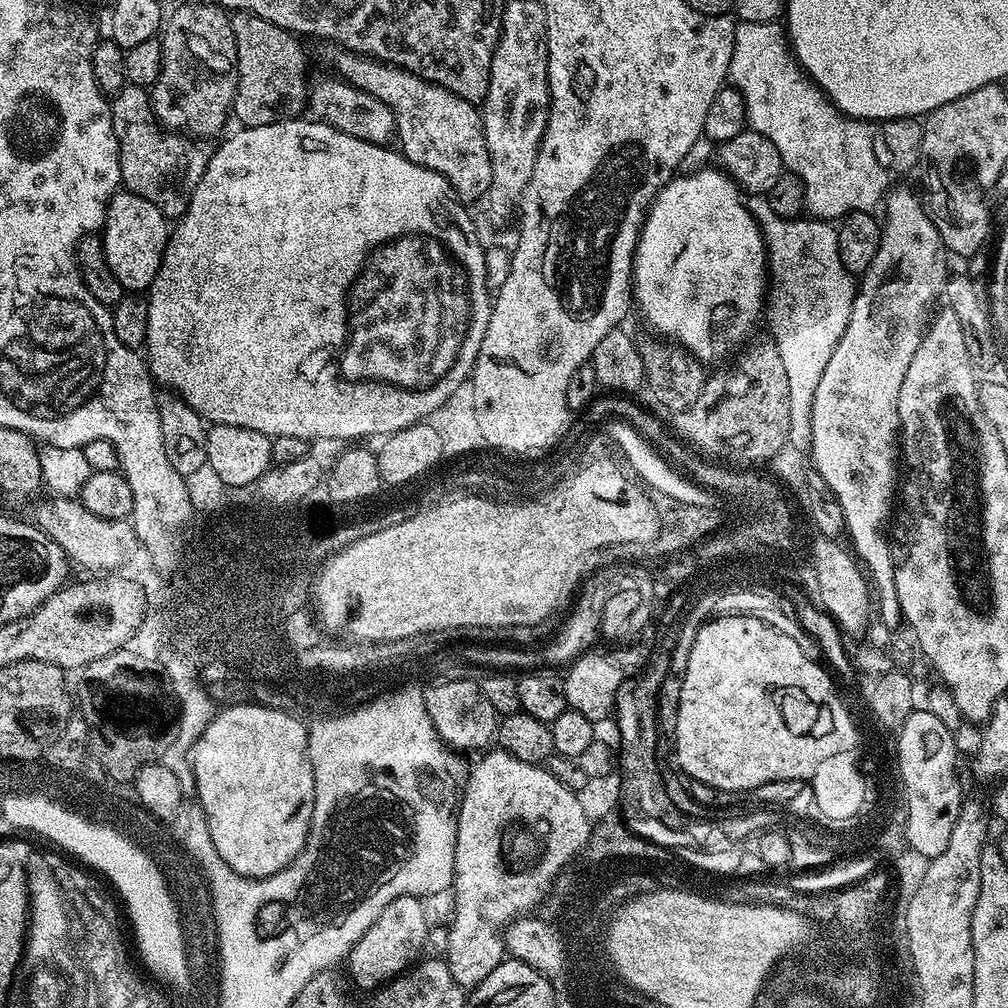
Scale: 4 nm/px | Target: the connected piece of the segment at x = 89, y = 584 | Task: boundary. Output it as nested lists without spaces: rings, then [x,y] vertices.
[[[98,574],[87,577],[88,580],[63,585],[29,613],[34,620],[40,620],[44,640],[50,644],[50,652],[38,657],[38,662],[50,662],[65,670],[80,670],[84,665],[125,647],[135,637],[144,620],[148,593],[138,581],[120,575],[124,574]]]

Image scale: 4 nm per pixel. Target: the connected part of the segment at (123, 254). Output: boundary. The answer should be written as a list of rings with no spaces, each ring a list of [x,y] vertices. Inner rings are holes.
[[[120,190],[108,203],[108,217],[102,229],[106,262],[110,262],[114,278],[118,278],[129,293],[143,293],[152,285],[160,269],[169,235],[169,217],[163,216],[154,202],[146,202],[146,198],[138,194]]]

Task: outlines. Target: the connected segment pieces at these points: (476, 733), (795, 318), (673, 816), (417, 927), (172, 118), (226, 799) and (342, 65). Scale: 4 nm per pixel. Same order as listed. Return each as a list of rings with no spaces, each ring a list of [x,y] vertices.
[[[475,679],[444,680],[441,684],[428,684],[423,693],[430,722],[434,722],[434,730],[449,749],[457,748],[460,752],[472,752],[475,748],[487,749],[493,743],[498,717],[494,706],[486,702],[486,694],[482,694]]]
[[[753,195],[747,201],[747,206],[752,211],[756,223],[760,226],[760,233],[764,235],[764,246],[768,249],[768,279],[770,283],[766,289],[766,320],[768,316],[768,328],[772,331],[770,340],[778,350],[778,358],[782,358],[782,367],[786,370],[786,383],[790,385],[790,430],[788,431],[788,440],[800,449],[808,450],[812,447],[812,403],[814,402],[814,394],[818,391],[818,380],[822,378],[822,370],[826,370],[826,362],[830,362],[830,354],[834,354],[834,346],[838,346],[838,342],[850,322],[850,314],[856,301],[858,284],[853,273],[848,272],[846,266],[842,266],[842,258],[838,254],[837,229],[831,223],[811,222],[812,224],[807,224],[806,221],[802,220],[803,218],[785,218],[772,208],[771,199],[765,198],[763,195]]]
[[[662,642],[662,651],[657,652],[654,658],[650,658],[643,665],[637,676],[621,679],[620,689],[616,695],[616,707],[614,709],[614,721],[616,728],[620,731],[620,744],[618,743],[618,773],[621,780],[621,794],[619,802],[619,811],[622,813],[622,819],[631,832],[639,830],[642,824],[642,816],[650,816],[654,820],[664,822],[666,826],[680,826],[688,817],[670,802],[670,794],[666,794],[666,786],[662,782],[662,774],[658,766],[658,749],[656,747],[656,737],[658,735],[658,721],[656,719],[656,699],[660,697],[660,687],[665,678],[670,674],[668,668],[672,664],[672,651],[674,645],[670,642]]]
[[[418,896],[394,898],[394,902],[390,902],[390,906],[382,910],[382,914],[378,914],[374,926],[370,926],[370,930],[366,930],[362,938],[358,938],[346,961],[347,975],[357,989],[379,989],[388,981],[407,972],[421,959],[430,927],[430,919],[428,920],[424,904],[425,901]]]
[[[215,2],[208,4],[184,4],[167,17],[159,37],[162,46],[162,70],[150,89],[152,112],[165,129],[191,134],[196,138],[216,136],[230,120],[232,100],[238,86],[238,58],[232,29],[232,16]]]
[[[249,702],[232,704],[229,708],[221,707],[213,720],[206,726],[206,730],[202,731],[196,744],[192,746],[190,755],[196,783],[195,799],[198,803],[200,802],[200,808],[204,811],[204,820],[208,823],[206,833],[210,838],[214,838],[214,850],[218,850],[218,854],[222,854],[222,862],[226,862],[226,866],[230,866],[230,870],[255,880],[261,880],[270,874],[278,874],[278,870],[290,866],[294,862],[294,858],[304,849],[314,814],[314,770],[312,763],[308,761],[308,731],[302,727],[299,717],[276,708],[252,706]]]
[[[331,42],[321,43],[319,47],[321,58],[330,67],[336,68],[335,75],[339,79],[374,94],[374,98],[390,106],[396,123],[395,139],[400,140],[398,148],[405,158],[445,176],[453,193],[465,202],[476,200],[479,196],[481,199],[487,193],[492,185],[492,167],[477,105],[397,64],[387,64],[375,56],[363,56]]]

